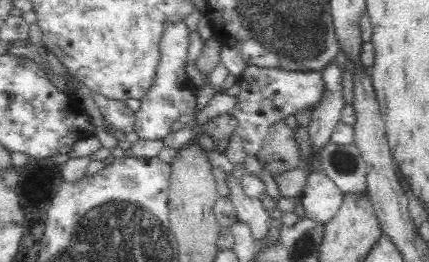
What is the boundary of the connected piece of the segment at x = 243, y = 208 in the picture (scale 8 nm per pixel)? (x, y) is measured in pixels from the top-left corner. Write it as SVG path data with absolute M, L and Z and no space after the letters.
M235 164L233 169L225 174L224 182L229 189L226 196L231 199L239 221L248 223L253 238L263 241L271 229L271 216L263 209L261 201L245 194L242 184L245 174L243 164Z

